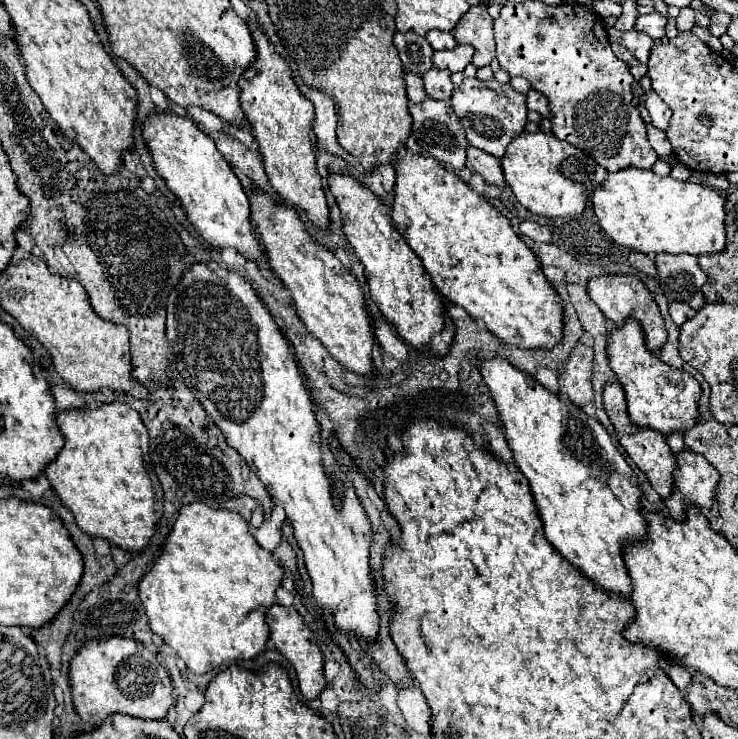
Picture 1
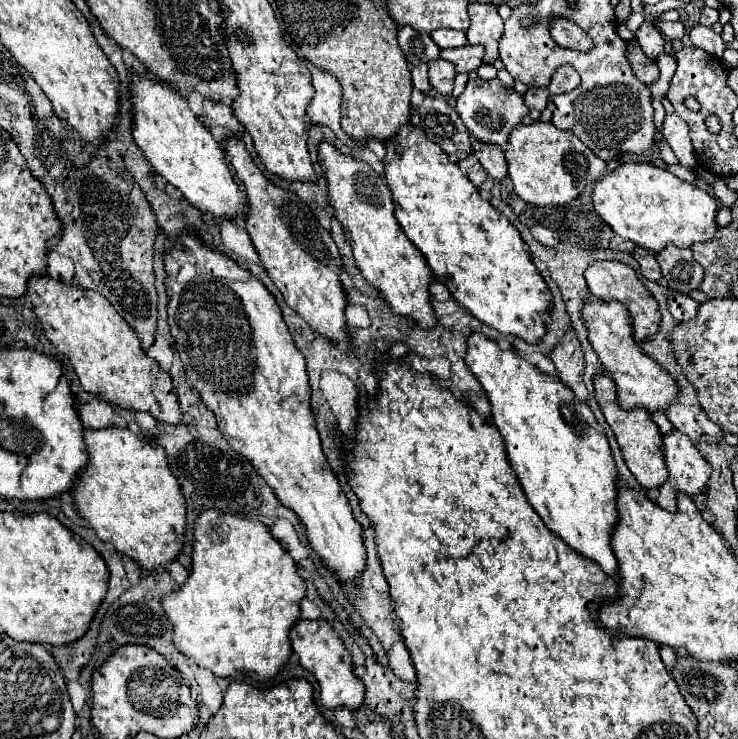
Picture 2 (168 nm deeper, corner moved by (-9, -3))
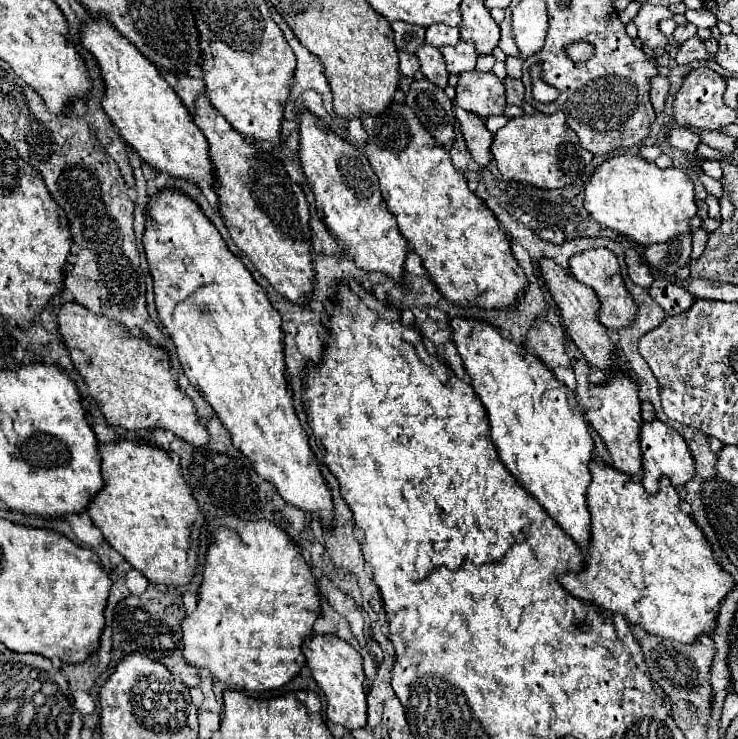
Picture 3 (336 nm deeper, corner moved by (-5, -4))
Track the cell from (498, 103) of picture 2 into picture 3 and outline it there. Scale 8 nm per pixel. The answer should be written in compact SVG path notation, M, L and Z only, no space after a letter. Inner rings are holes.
M465 72L459 76L455 104L487 120L493 114L505 114L505 84L493 72Z

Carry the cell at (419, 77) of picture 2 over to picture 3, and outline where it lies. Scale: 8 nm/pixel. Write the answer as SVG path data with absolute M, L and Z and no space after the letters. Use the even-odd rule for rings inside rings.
M399 52L399 68L401 74L407 78L413 78L419 72L419 60L415 54L407 54L407 52Z

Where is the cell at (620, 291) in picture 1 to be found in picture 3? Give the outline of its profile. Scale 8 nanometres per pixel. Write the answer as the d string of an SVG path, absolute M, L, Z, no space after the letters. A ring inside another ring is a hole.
M593 248L593 250L587 250L583 254L577 254L569 262L569 270L571 270L571 274L579 282L591 286L597 292L597 296L601 300L599 322L603 322L605 328L609 328L611 332L619 332L621 328L627 328L629 324L633 324L633 320L637 318L637 304L633 302L631 292L625 288L617 256L611 250L607 250L607 248Z

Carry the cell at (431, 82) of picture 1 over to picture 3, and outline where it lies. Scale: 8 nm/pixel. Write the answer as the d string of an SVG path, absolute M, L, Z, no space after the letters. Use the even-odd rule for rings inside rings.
M425 44L423 48L419 48L417 58L419 58L419 64L421 64L423 76L425 76L429 82L433 82L435 86L445 88L449 74L447 74L447 70L445 70L445 62L443 62L443 56L441 56L439 48L433 48L433 46Z

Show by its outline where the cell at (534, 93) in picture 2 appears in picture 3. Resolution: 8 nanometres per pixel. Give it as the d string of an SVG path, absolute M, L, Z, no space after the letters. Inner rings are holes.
M505 80L505 88L507 88L507 102L513 106L523 106L523 94L525 94L525 86L521 80Z

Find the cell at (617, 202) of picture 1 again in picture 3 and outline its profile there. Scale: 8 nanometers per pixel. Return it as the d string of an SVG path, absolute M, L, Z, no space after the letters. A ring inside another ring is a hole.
M613 156L605 160L597 170L593 172L589 184L585 186L585 210L603 226L615 230L621 236L627 236L635 244L647 248L655 242L667 242L669 238L677 234L689 234L691 232L691 220L697 216L697 202L693 194L693 182L681 168L667 168L661 170L655 166L655 162L647 162L641 156Z

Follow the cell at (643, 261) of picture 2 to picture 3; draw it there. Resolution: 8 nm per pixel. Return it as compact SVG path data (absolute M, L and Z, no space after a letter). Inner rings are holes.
M629 248L625 252L625 262L629 266L629 276L631 280L637 284L637 286L643 286L643 288L649 288L653 284L653 274L651 274L651 268L643 262L641 254L637 248Z

